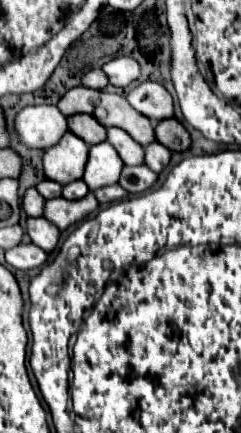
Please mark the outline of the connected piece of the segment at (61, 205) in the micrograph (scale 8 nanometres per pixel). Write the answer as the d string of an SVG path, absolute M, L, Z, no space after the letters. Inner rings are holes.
M91 192L81 200L65 200L65 198L51 198L45 204L45 218L51 220L59 230L67 230L71 224L81 222L85 216L95 212L99 202Z

